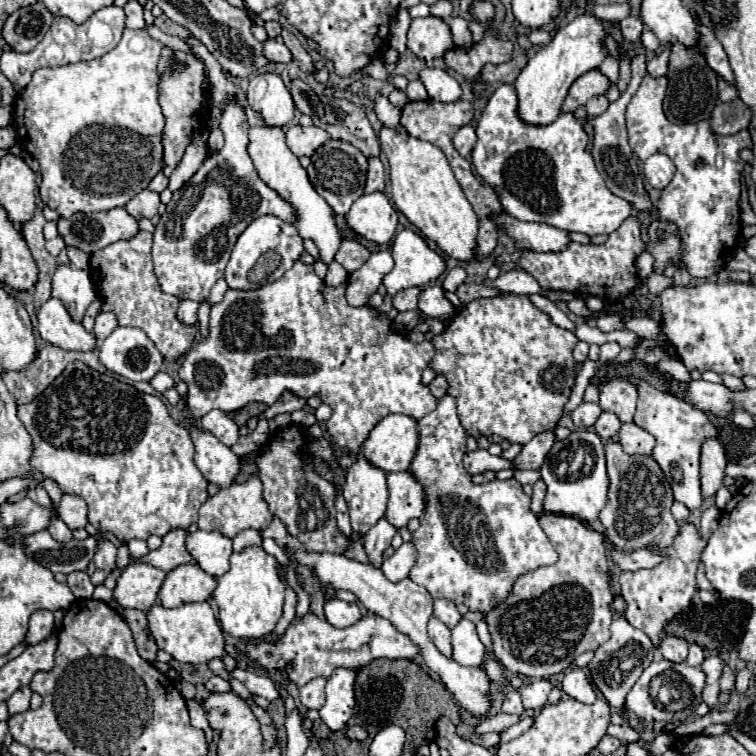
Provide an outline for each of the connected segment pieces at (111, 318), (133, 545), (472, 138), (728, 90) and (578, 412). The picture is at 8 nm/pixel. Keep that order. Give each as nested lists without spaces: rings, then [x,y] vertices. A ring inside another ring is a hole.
[[[100,312],[96,316],[96,324],[94,324],[94,334],[96,338],[102,342],[104,338],[108,338],[108,334],[118,326],[116,316],[112,312]]]
[[[132,540],[132,542],[128,542],[128,550],[130,550],[130,556],[134,560],[138,560],[138,558],[142,558],[142,556],[146,556],[150,552],[144,540]]]
[[[462,126],[456,134],[454,134],[454,148],[458,150],[460,156],[470,156],[472,148],[476,144],[476,132],[472,126]]]
[[[718,80],[718,92],[722,102],[730,102],[730,100],[734,100],[738,96],[736,94],[736,88],[734,86],[728,86],[724,80]]]
[[[582,402],[574,412],[572,412],[572,422],[576,428],[592,428],[594,422],[598,420],[600,416],[600,406],[598,404],[588,404],[588,402]]]

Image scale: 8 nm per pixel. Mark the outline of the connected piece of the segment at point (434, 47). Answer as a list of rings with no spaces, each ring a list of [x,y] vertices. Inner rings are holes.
[[[426,16],[426,18],[412,20],[406,46],[418,58],[422,58],[430,64],[434,58],[440,58],[450,48],[454,48],[454,42],[450,40],[450,28],[444,20],[434,18],[434,16]]]

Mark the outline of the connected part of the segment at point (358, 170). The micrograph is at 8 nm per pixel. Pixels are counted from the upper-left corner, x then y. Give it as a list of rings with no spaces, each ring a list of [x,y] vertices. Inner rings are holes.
[[[328,140],[324,142],[312,156],[312,164],[306,168],[308,178],[314,190],[330,204],[336,214],[346,214],[352,202],[364,194],[366,172],[368,172],[368,158],[350,142],[344,140]]]

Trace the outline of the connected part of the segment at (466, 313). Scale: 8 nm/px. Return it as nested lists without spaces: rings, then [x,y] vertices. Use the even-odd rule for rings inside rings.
[[[500,294],[494,298],[476,298],[458,310],[442,334],[432,338],[436,356],[430,368],[448,380],[448,394],[456,400],[458,420],[466,434],[474,438],[496,434],[510,444],[526,444],[534,434],[552,430],[562,418],[576,378],[576,362],[572,358],[576,342],[574,332],[556,326],[528,296]]]

